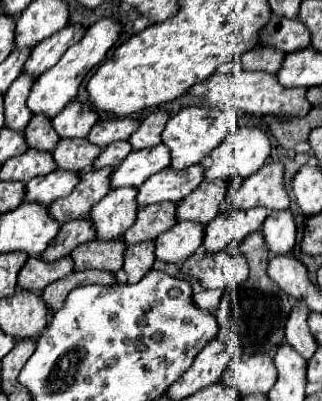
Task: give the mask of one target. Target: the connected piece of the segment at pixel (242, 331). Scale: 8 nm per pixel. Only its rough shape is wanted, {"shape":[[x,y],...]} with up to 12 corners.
{"shape":[[261,231],[241,243],[249,277],[231,291],[245,355],[283,343],[291,299],[267,277]]}

